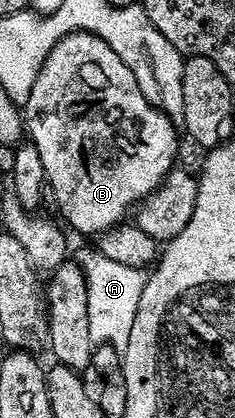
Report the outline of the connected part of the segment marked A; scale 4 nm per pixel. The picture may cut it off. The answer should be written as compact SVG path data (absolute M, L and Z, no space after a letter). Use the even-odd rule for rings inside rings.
M90 249L85 256L80 256L79 262L87 281L89 334L94 340L104 341L118 349L125 348L131 337L131 325L135 325L139 297L143 297L146 272L142 268L133 266L132 263L111 261L111 257L103 257L93 249Z

